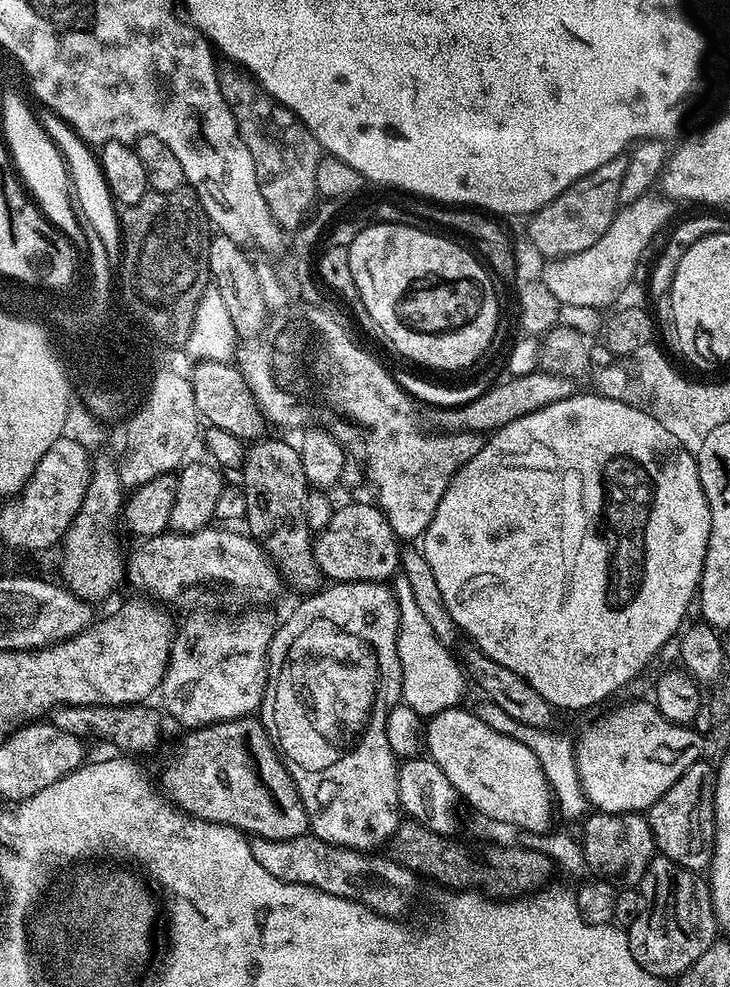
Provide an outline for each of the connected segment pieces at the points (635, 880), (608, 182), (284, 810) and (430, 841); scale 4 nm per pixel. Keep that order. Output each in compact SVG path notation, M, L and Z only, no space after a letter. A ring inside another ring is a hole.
M593 813L584 826L584 864L590 868L595 877L622 886L634 886L641 883L650 861L656 854L653 842L653 832L649 828L647 819L641 813Z
M627 155L610 158L606 166L598 166L598 170L578 178L578 182L562 190L562 194L558 194L554 202L542 206L527 221L529 222L528 236L544 258L578 254L586 250L586 246L594 246L594 242L598 242L598 238L602 238L602 234L610 230L610 222L614 222L617 211L621 207L620 191L627 165Z
M256 719L227 720L189 731L176 761L164 772L162 788L181 812L193 815L197 820L228 824L245 834L267 840L293 840L309 831L308 815L294 778L288 773L288 765L274 743L273 733L266 727L265 721L263 724Z
M411 818L396 827L396 835L390 841L391 848L391 855L403 868L421 877L433 876L438 883L452 888L448 890L479 890L498 900L515 900L545 887L554 871L552 860L530 847L480 844L477 848L471 848L460 838L434 834L434 830Z

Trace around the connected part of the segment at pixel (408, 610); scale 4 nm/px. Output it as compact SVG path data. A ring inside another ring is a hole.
M397 575L394 580L396 605L400 611L400 629L396 645L398 646L398 662L402 670L403 703L408 704L422 718L437 716L442 710L455 708L464 696L466 676L458 663L457 657L450 653L449 645L438 640L434 629L426 622L421 608L417 607L413 591L404 575Z

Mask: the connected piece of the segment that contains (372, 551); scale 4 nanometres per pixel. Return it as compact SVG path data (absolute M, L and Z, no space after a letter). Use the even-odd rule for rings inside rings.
M375 503L337 507L329 524L318 532L312 545L321 574L332 582L387 581L395 577L400 568L400 550L398 537Z

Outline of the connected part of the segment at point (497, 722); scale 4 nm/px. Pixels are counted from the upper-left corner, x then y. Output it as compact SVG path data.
M481 699L481 703L474 708L476 716L485 722L492 730L497 730L500 734L506 734L508 737L520 741L524 746L534 751L538 758L539 765L542 766L543 773L546 774L547 782L552 788L559 813L567 814L570 818L578 817L585 809L587 811L588 803L581 788L581 780L578 778L575 739L568 733L552 732L551 729L528 726L525 723L517 722L510 717L500 706L495 705L492 700Z

